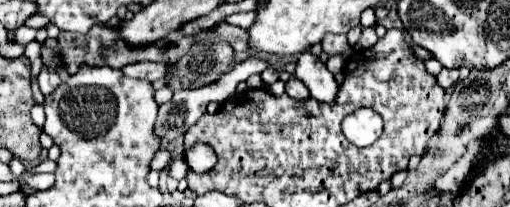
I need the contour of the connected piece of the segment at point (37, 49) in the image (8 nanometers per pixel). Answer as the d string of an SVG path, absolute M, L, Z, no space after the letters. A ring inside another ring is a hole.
M33 40L27 46L25 55L31 62L31 79L36 79L42 68L42 61L40 57L42 44Z

